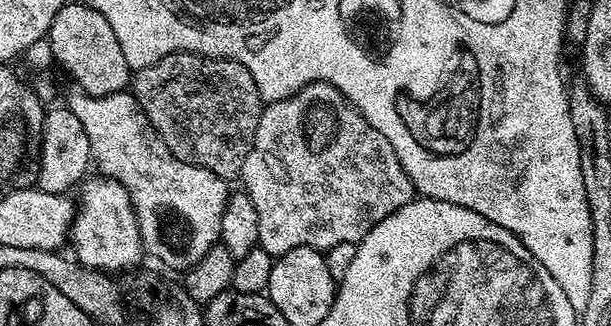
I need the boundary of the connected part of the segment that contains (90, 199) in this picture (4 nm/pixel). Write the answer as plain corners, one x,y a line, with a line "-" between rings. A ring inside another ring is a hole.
104,176
84,179
80,187
81,199
75,202
73,225
68,241
73,242
72,257
92,270
129,272
143,259
143,247
139,236
139,224
127,192
115,180

